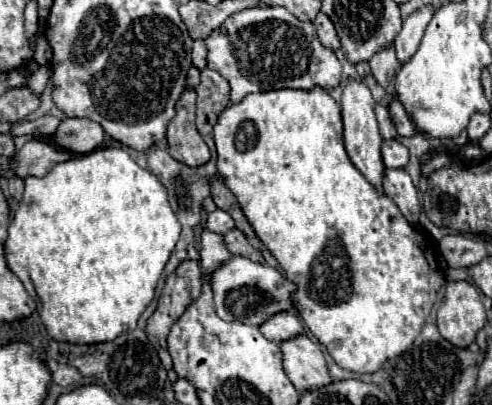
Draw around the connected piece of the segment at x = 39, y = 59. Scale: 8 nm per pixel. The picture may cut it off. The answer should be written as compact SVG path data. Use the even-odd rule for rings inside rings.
M42 35L38 39L38 43L36 43L36 63L38 65L46 65L46 63L50 63L50 59L52 59L52 49L50 49L46 37Z

